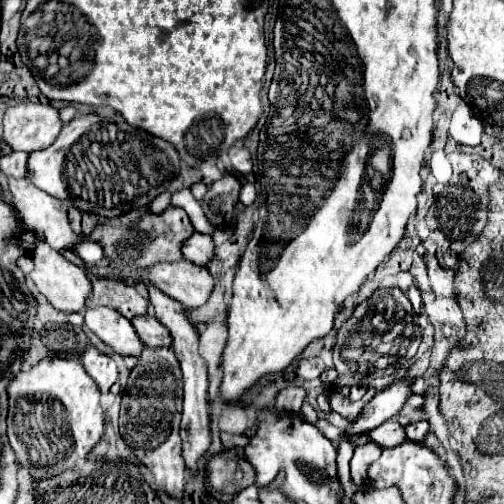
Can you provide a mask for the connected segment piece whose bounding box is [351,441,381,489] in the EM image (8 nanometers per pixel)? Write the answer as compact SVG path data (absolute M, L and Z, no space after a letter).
M367 441L365 445L357 445L351 457L351 475L355 485L359 485L361 489L367 483L367 467L377 461L381 455L381 447L375 445L373 441Z

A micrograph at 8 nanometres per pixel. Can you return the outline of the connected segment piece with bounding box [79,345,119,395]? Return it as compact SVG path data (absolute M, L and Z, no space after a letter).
M93 345L85 347L85 351L81 353L81 363L85 367L85 371L97 381L99 389L103 395L109 393L109 387L117 381L119 373L117 373L117 365L111 357L103 355L101 351L97 351Z

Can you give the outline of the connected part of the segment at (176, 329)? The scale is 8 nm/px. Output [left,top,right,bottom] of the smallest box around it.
[149,287,211,475]

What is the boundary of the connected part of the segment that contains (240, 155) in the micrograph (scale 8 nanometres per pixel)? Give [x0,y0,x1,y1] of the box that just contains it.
[229,145,251,175]

